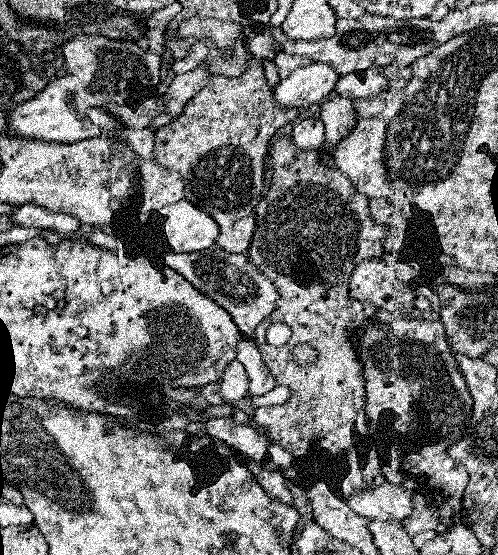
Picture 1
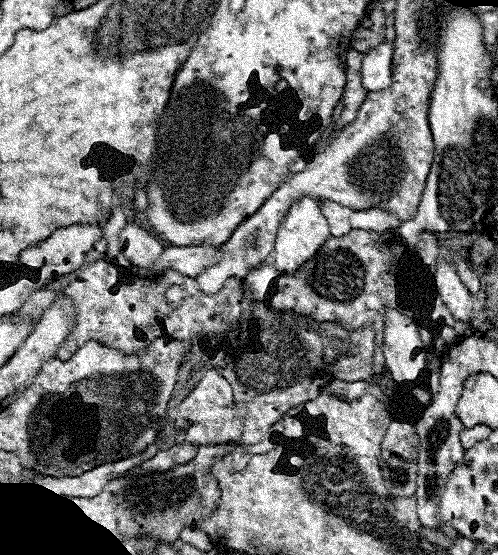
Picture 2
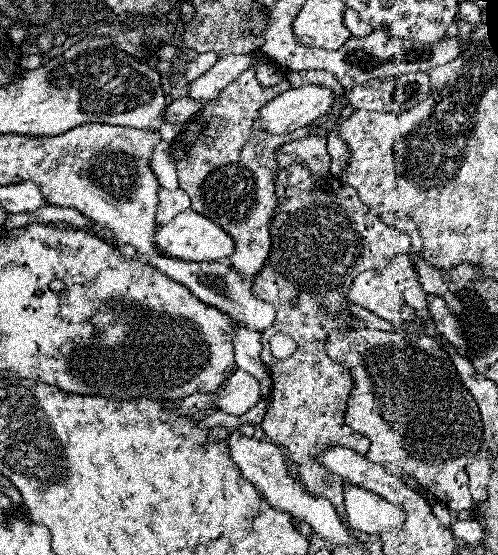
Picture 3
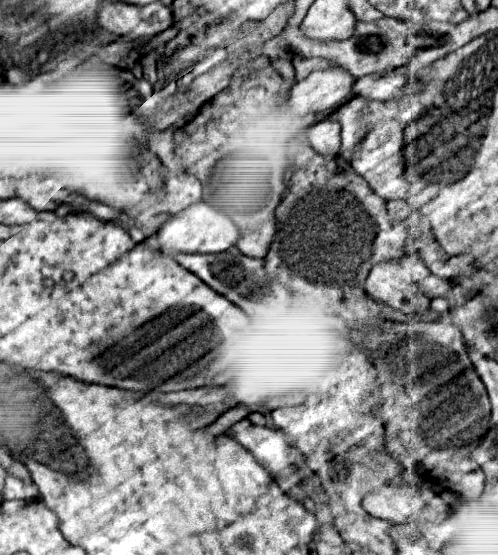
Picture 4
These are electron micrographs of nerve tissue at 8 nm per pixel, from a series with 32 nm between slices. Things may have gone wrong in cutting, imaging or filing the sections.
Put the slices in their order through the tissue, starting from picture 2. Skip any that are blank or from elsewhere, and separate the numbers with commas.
2, 3, 4, 1

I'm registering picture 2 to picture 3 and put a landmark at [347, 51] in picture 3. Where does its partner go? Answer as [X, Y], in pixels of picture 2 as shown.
[450, 420]

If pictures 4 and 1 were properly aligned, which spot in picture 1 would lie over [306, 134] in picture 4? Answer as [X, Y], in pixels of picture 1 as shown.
[289, 131]

